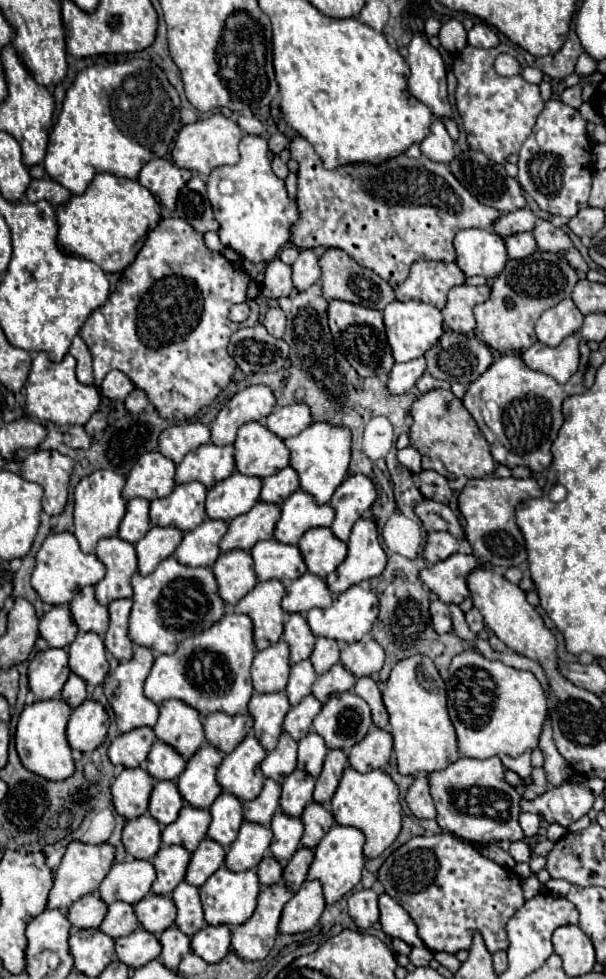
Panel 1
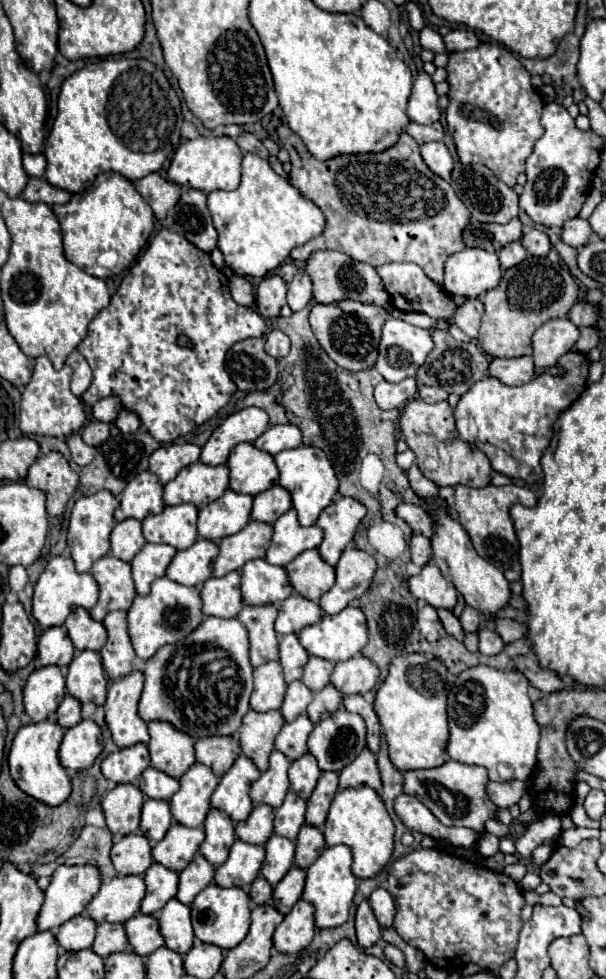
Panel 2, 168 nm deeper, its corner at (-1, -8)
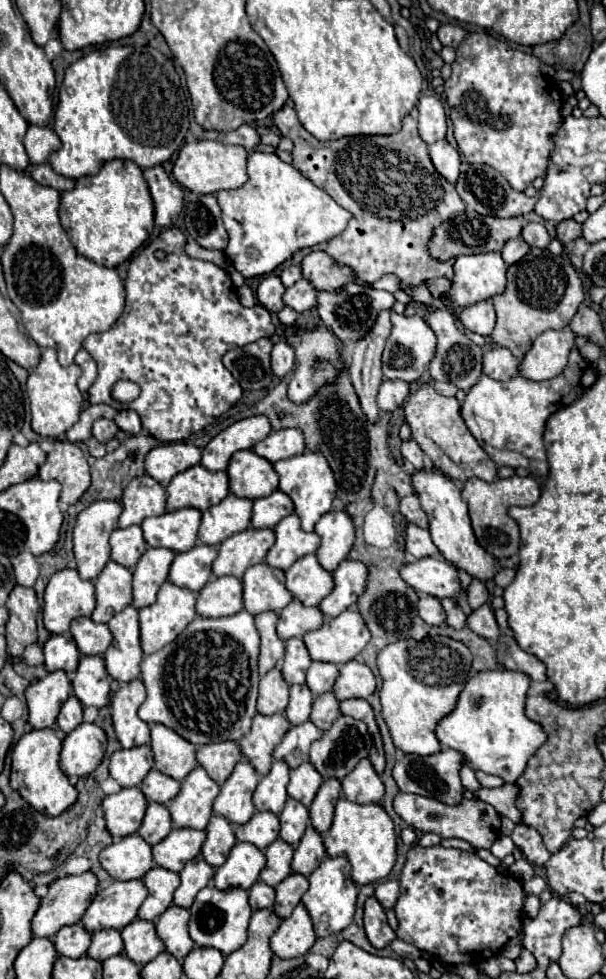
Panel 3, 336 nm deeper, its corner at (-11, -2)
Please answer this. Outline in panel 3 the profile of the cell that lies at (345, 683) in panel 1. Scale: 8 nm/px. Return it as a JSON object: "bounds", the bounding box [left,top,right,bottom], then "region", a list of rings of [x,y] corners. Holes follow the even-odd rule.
{"bounds":[309,692,339,732],"region":[[[327,692],[327,694],[321,694],[313,700],[313,708],[311,708],[311,716],[309,720],[321,728],[323,732],[329,730],[329,726],[339,718],[339,702],[335,700],[333,692]]]}

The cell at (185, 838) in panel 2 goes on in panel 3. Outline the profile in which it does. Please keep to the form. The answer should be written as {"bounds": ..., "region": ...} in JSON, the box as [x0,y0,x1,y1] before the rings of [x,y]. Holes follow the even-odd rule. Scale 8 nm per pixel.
{"bounds":[153,828,205,872],"region":[[[173,828],[171,834],[153,846],[153,860],[157,866],[171,872],[181,872],[193,860],[205,842],[205,832],[191,828]]]}

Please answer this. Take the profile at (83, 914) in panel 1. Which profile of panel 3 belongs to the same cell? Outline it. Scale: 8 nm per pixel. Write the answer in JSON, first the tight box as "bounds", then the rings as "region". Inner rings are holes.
{"bounds":[53,922,91,958],"region":[[[77,922],[73,926],[61,928],[53,936],[53,946],[57,954],[67,956],[67,958],[81,958],[91,944],[91,934]]]}

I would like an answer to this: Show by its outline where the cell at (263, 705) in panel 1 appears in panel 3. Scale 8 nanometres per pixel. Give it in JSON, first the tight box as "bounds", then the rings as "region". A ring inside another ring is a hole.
{"bounds":[239,714,291,776],"region":[[[255,714],[253,728],[245,738],[239,740],[239,748],[241,754],[249,758],[249,764],[257,770],[257,774],[261,776],[269,774],[273,762],[271,754],[289,728],[291,724],[283,714],[273,714],[273,716]]]}

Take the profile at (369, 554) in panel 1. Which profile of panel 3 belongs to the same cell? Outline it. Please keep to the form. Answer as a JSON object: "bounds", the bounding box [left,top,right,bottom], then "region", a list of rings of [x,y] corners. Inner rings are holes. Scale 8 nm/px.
{"bounds":[319,560,367,618],"region":[[[343,560],[333,572],[333,592],[319,602],[319,610],[327,618],[349,610],[357,598],[365,592],[367,568],[355,560]]]}

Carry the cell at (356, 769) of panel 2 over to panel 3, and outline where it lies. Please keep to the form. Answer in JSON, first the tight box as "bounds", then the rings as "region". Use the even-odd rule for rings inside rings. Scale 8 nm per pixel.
{"bounds":[341,758,385,804],"region":[[[365,758],[355,766],[351,774],[341,780],[341,792],[343,798],[357,804],[379,804],[383,800],[385,786],[373,770],[371,762]]]}

